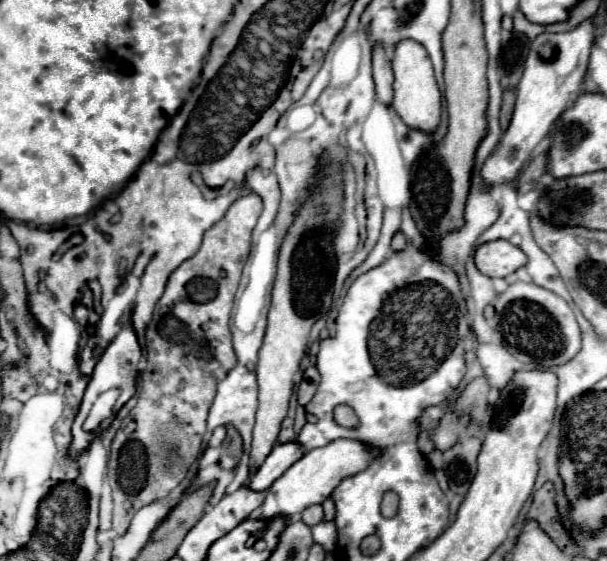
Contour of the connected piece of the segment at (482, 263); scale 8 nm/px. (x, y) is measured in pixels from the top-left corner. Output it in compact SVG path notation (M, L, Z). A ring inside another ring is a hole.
M498 239L482 243L474 253L476 267L486 277L506 277L526 263L526 255L512 243Z

